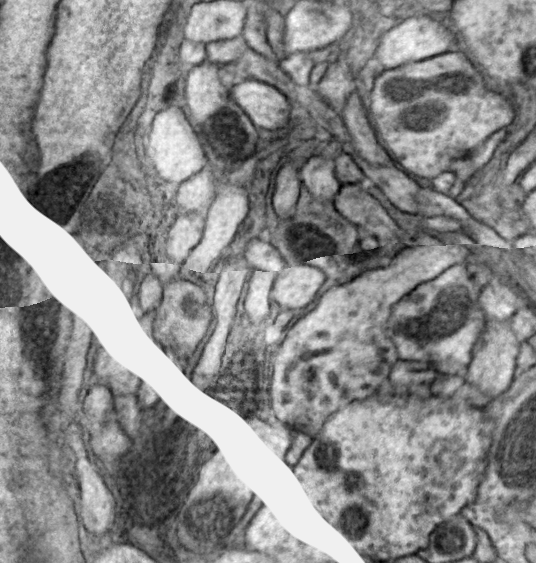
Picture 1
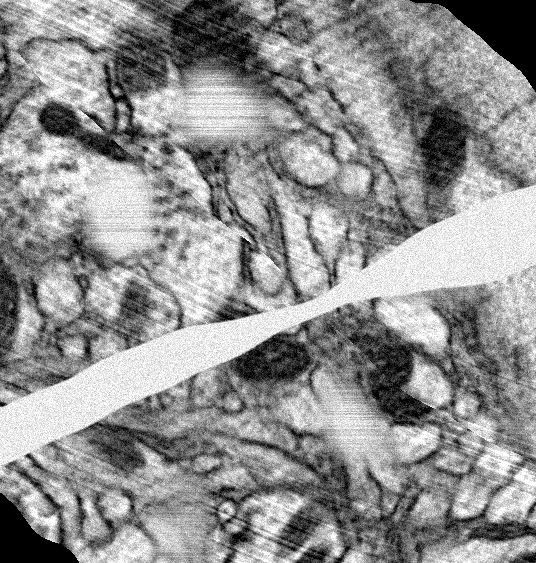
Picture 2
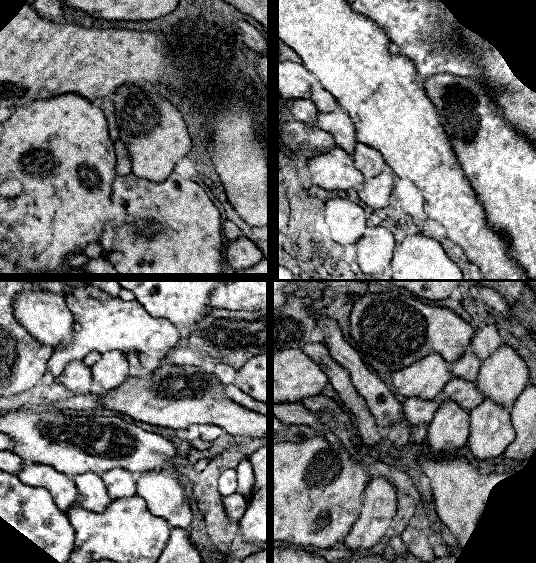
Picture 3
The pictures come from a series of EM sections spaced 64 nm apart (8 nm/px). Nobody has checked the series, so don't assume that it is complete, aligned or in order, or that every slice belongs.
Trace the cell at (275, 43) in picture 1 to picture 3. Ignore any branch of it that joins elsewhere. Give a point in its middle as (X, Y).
(490, 431)

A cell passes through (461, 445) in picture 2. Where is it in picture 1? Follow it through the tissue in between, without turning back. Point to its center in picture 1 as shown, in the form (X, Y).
(222, 52)

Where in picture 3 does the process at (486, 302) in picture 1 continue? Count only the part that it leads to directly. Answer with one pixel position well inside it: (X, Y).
(110, 371)

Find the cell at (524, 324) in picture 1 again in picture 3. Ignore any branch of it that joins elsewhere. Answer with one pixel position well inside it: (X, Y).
(76, 376)

